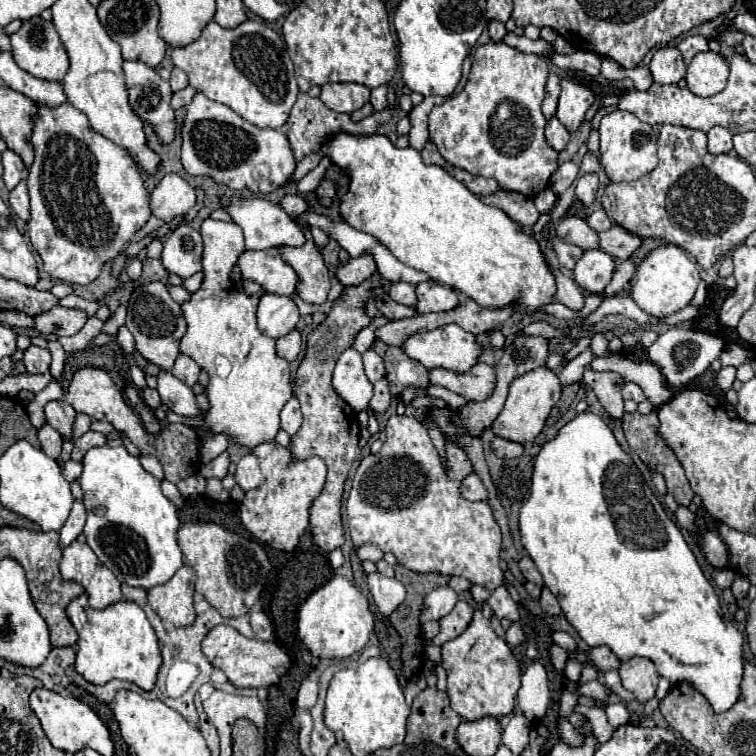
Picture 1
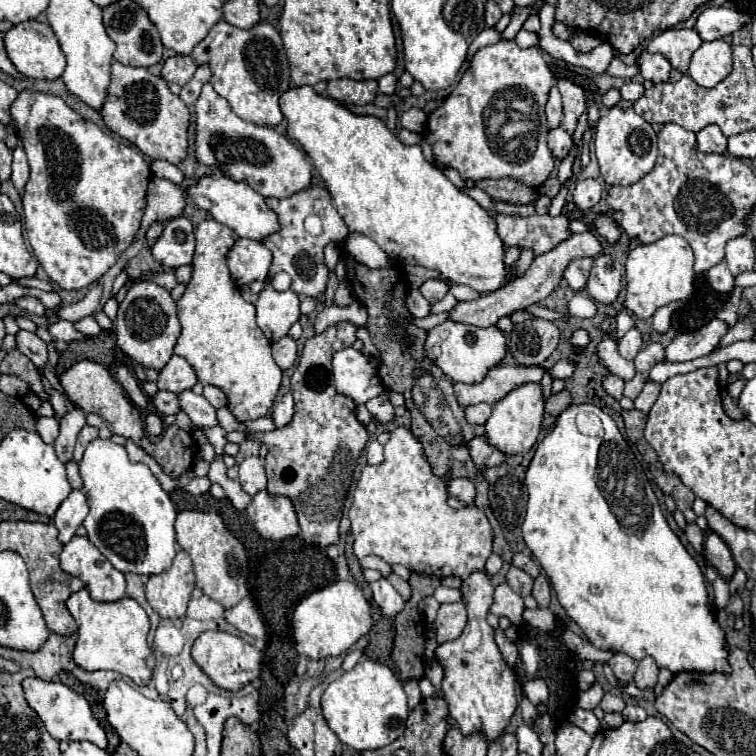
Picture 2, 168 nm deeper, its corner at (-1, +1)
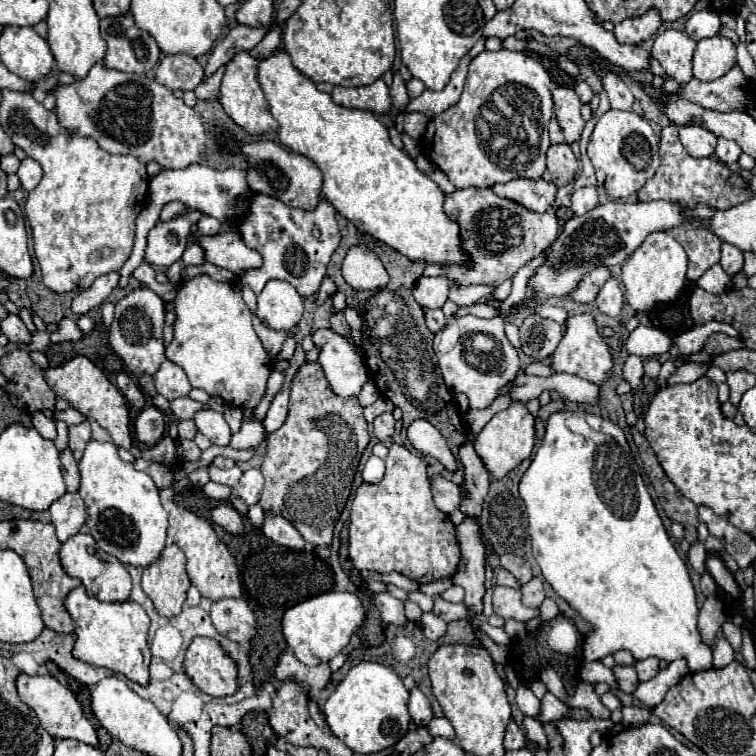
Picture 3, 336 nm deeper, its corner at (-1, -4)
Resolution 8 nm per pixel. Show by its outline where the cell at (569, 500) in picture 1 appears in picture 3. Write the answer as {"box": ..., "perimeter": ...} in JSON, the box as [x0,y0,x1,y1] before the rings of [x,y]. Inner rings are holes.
{"box":[520,411,712,672],"perimeter":[[[585,411],[552,414],[542,446],[520,480],[520,496],[526,504],[532,554],[542,576],[592,624],[592,632],[584,640],[584,660],[602,660],[618,650],[628,650],[636,660],[658,658],[670,664],[682,658],[690,672],[712,668],[712,648],[702,642],[698,630],[696,592],[688,566],[666,534],[620,426]]]}

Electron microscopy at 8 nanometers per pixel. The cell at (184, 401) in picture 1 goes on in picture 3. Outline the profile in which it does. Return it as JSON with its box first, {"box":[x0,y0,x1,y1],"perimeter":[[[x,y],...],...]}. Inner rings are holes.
{"box":[194,410,230,446],"perimeter":[[[198,410],[198,414],[194,416],[194,424],[198,428],[198,432],[202,432],[204,436],[210,438],[212,444],[216,446],[228,446],[230,442],[230,428],[224,420],[224,416],[220,412],[214,410]]]}

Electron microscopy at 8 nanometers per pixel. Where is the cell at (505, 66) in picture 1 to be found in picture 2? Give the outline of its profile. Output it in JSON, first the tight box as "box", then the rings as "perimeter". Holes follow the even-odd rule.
{"box":[424,41,554,187],"perimeter":[[[516,41],[482,47],[454,91],[428,115],[424,137],[432,145],[436,161],[454,167],[464,181],[514,177],[540,187],[554,169],[554,157],[546,147],[544,113],[552,81],[554,75],[538,47],[520,49]],[[508,113],[512,113],[512,123]]]}

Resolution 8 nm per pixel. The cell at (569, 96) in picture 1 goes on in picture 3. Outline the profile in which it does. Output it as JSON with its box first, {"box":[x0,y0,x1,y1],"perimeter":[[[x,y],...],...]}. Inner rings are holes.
{"box":[552,86,584,144],"perimeter":[[[558,86],[552,92],[552,98],[554,98],[554,114],[558,118],[558,124],[560,124],[562,132],[564,132],[564,136],[566,136],[566,142],[572,144],[572,142],[580,140],[584,120],[580,116],[582,102],[580,102],[578,94],[572,88]]]}

